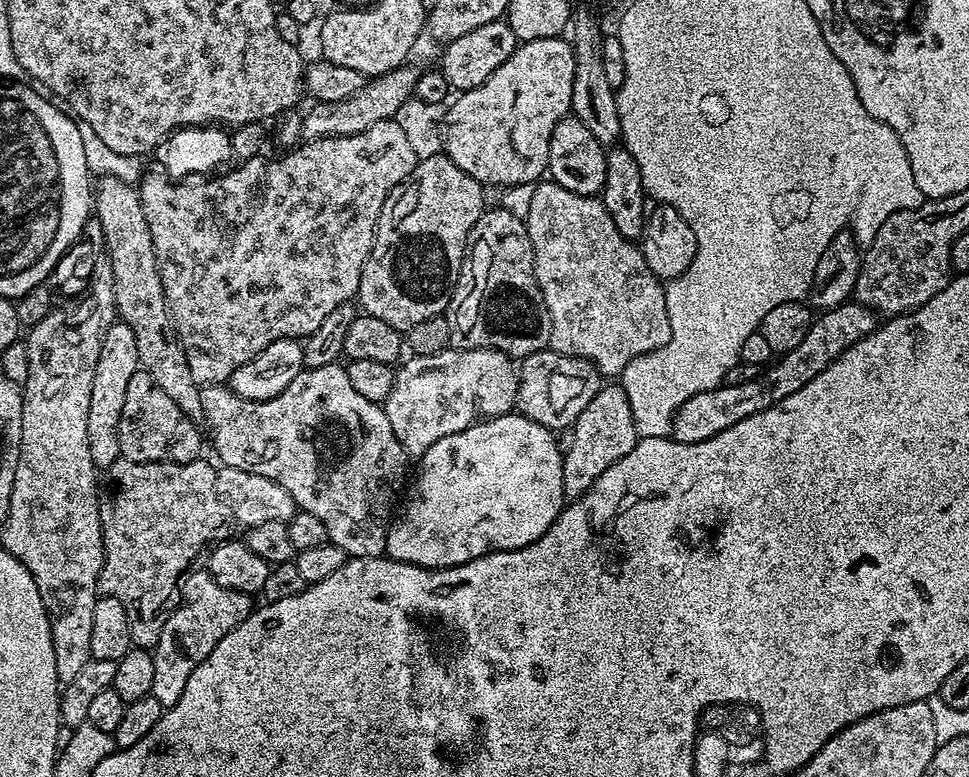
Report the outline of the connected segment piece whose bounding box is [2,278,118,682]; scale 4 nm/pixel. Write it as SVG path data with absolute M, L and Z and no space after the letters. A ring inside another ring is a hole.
M108 278L93 279L82 296L66 304L65 308L64 305L56 307L42 322L31 325L29 332L32 333L26 336L30 378L23 389L22 458L16 464L18 474L12 484L12 506L2 526L2 547L21 560L26 570L30 570L44 604L50 610L54 621L54 660L62 682L78 678L82 666L93 660L90 640L94 634L94 606L104 565L104 520L102 496L100 500L96 493L98 469L90 450L90 396L106 330L118 320L116 290Z

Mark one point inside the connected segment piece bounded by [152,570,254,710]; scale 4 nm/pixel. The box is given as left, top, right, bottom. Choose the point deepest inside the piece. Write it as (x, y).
(210, 610)

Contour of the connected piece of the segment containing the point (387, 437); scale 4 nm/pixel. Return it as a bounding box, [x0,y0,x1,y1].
[200,363,410,558]

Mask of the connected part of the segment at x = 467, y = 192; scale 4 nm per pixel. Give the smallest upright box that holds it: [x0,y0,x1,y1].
[359,154,486,330]

